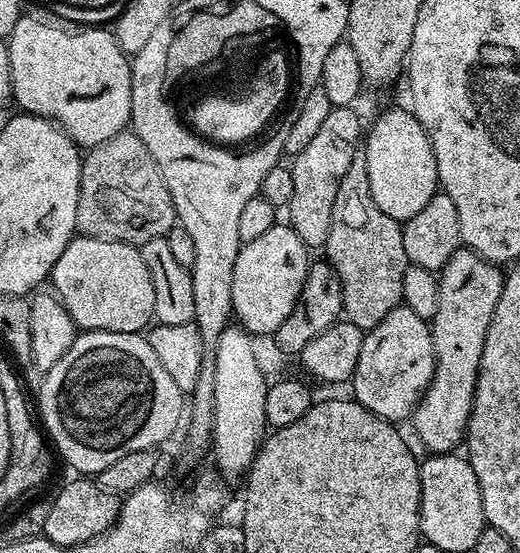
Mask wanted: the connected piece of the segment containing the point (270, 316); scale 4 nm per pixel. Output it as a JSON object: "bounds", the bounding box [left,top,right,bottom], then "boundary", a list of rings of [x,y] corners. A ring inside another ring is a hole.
{"bounds":[233,225,309,336],"boundary":[[[290,225],[270,227],[262,237],[242,244],[237,253],[237,265],[233,265],[233,315],[238,326],[251,332],[252,336],[274,336],[278,327],[283,324],[285,317],[293,313],[293,305],[297,305],[297,297],[305,285],[307,268],[309,266],[309,248],[303,244],[301,237]]]}

